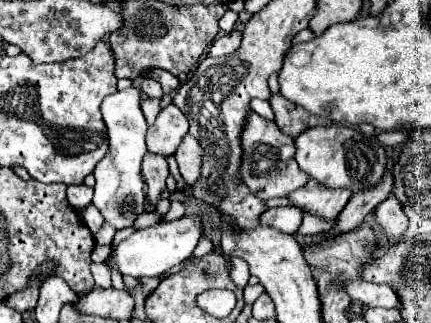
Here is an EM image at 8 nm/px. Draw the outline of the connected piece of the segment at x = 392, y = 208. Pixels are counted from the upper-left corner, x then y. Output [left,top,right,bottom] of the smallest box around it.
[374,196,408,238]

